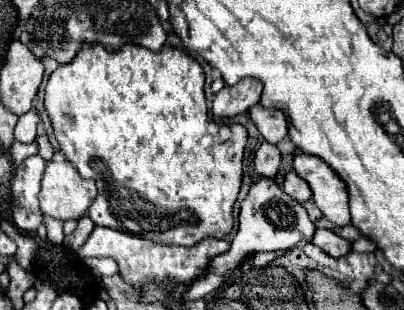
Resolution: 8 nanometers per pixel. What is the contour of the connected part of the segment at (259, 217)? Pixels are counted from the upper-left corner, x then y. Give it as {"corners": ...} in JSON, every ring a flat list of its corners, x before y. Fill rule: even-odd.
{"corners":[[260,178,252,188,246,200,240,208,240,228,232,240,232,246,228,252,220,254,214,262,210,262,210,272,224,276,232,272,240,260,250,252,278,252,288,250,294,246,300,246,304,242,310,242,314,238,316,226,310,220,306,208,294,198,290,198,272,178]]}

